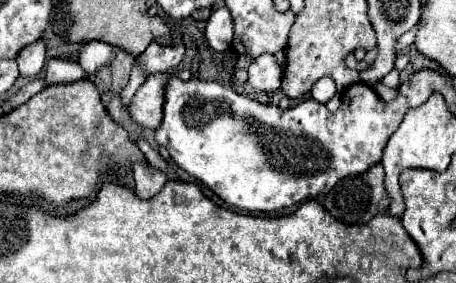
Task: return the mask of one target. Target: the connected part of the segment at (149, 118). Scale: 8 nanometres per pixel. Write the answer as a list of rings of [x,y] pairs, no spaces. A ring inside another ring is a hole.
[[[174,73],[148,75],[146,83],[136,91],[130,103],[130,115],[140,127],[156,129],[160,125],[164,115],[164,85],[168,85],[168,77],[174,77]]]

